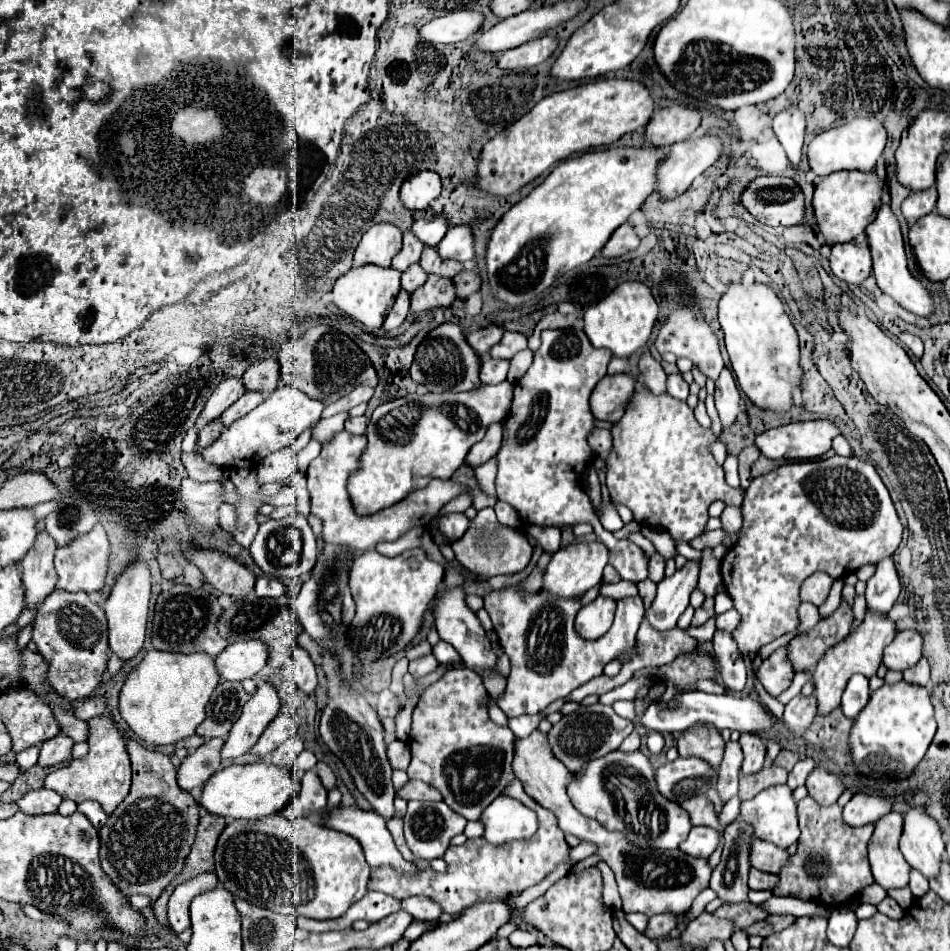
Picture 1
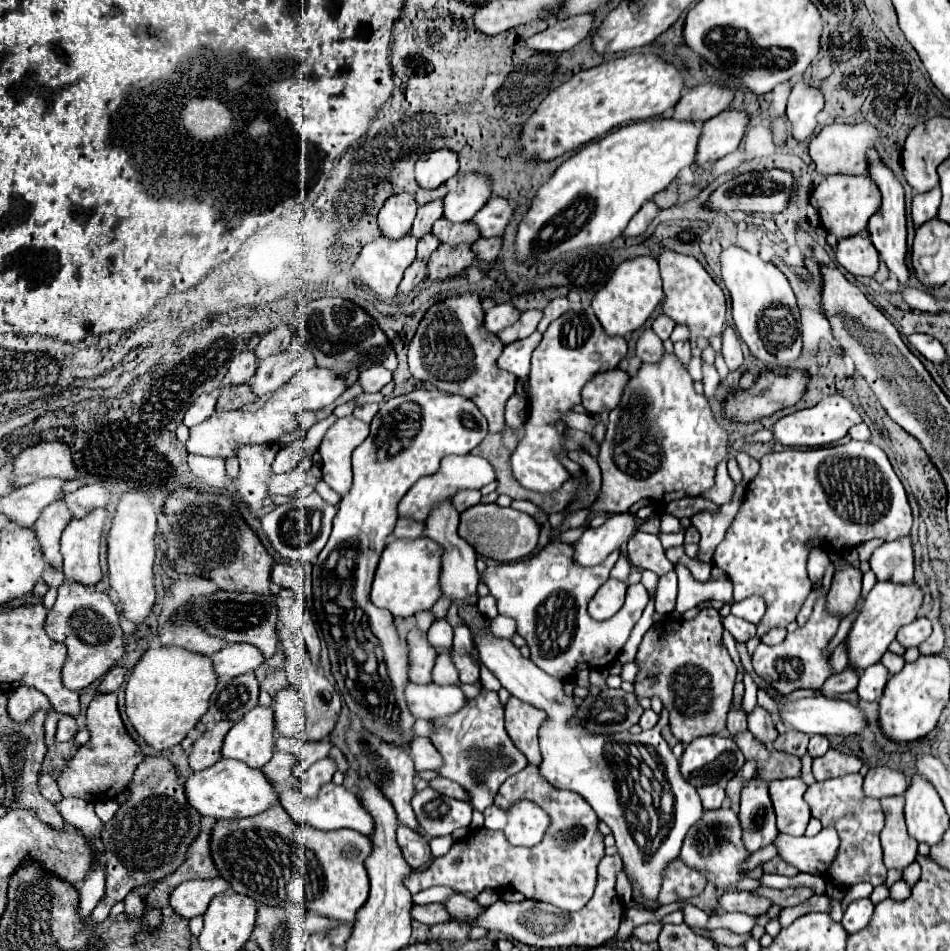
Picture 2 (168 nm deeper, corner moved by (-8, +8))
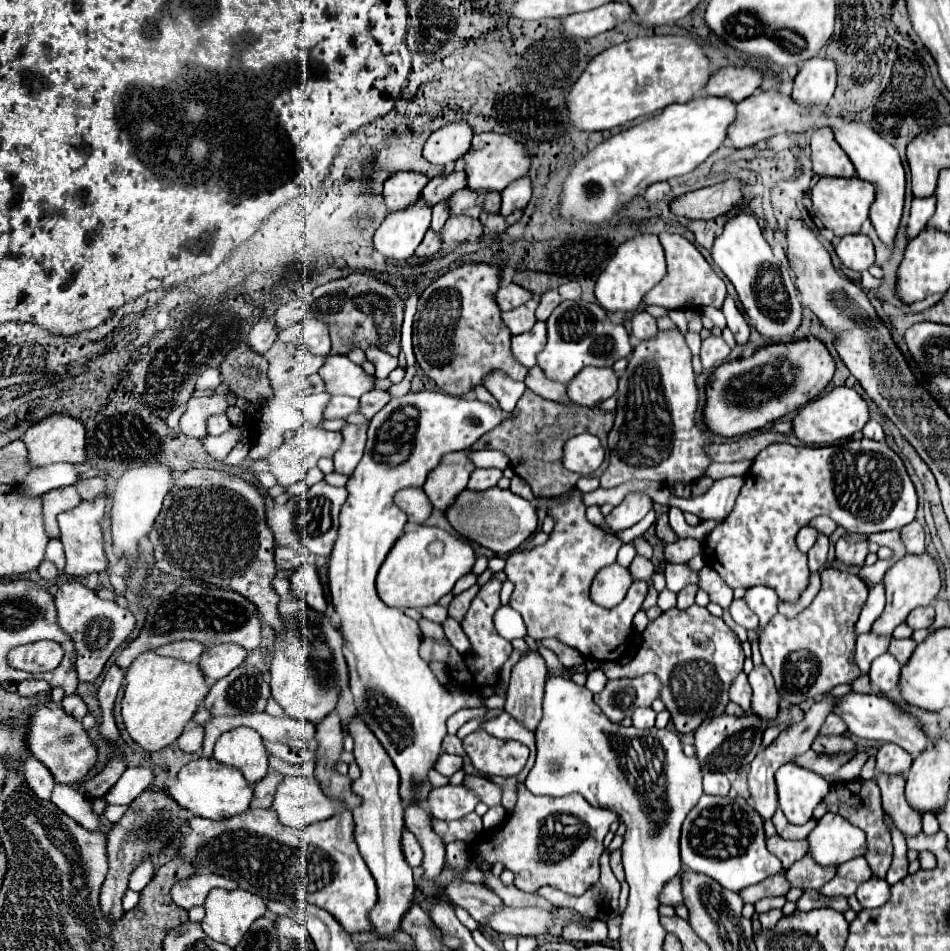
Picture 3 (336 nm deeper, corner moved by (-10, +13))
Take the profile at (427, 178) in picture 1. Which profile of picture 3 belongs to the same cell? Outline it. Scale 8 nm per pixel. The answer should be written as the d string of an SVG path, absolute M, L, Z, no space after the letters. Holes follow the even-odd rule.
M462 119L456 123L448 123L428 137L424 145L424 157L430 163L452 163L470 149L472 135L472 127L468 127L468 123L464 123Z

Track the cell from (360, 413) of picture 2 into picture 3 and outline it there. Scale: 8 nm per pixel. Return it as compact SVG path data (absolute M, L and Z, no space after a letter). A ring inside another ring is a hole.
M372 389L366 395L360 397L360 413L366 419L372 419L388 401L392 399L392 395L388 391L380 391L380 389Z

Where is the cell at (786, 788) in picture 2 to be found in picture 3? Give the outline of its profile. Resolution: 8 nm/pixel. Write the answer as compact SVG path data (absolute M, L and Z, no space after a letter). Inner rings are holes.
M786 763L776 771L776 785L780 809L790 823L802 825L812 817L812 811L824 799L824 793L828 793L830 781L796 763Z

